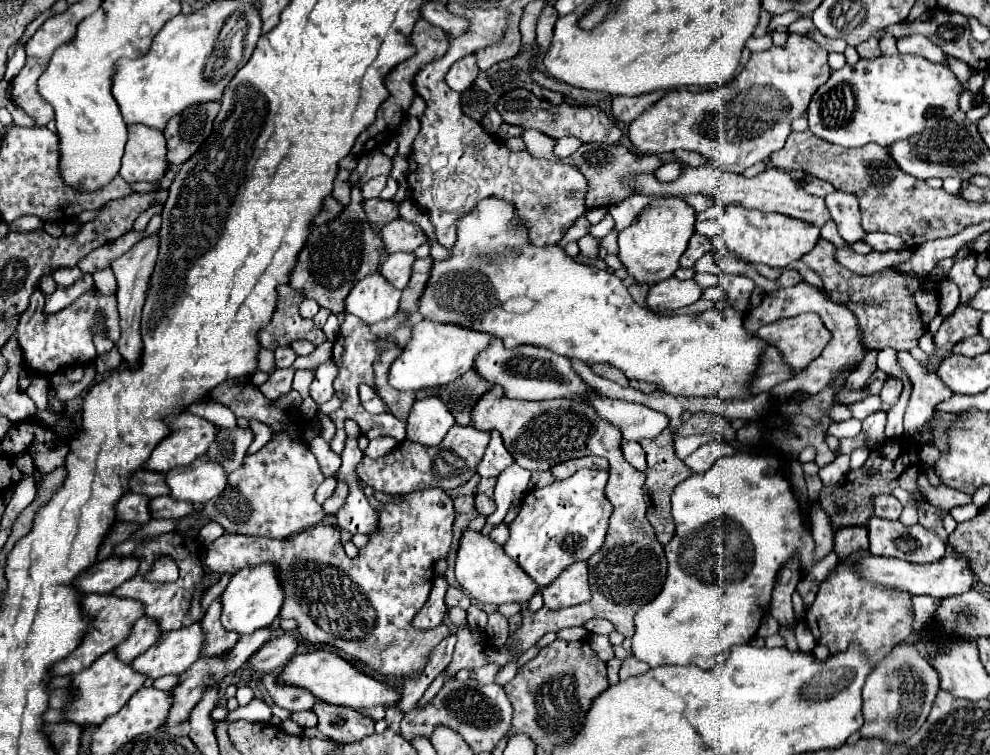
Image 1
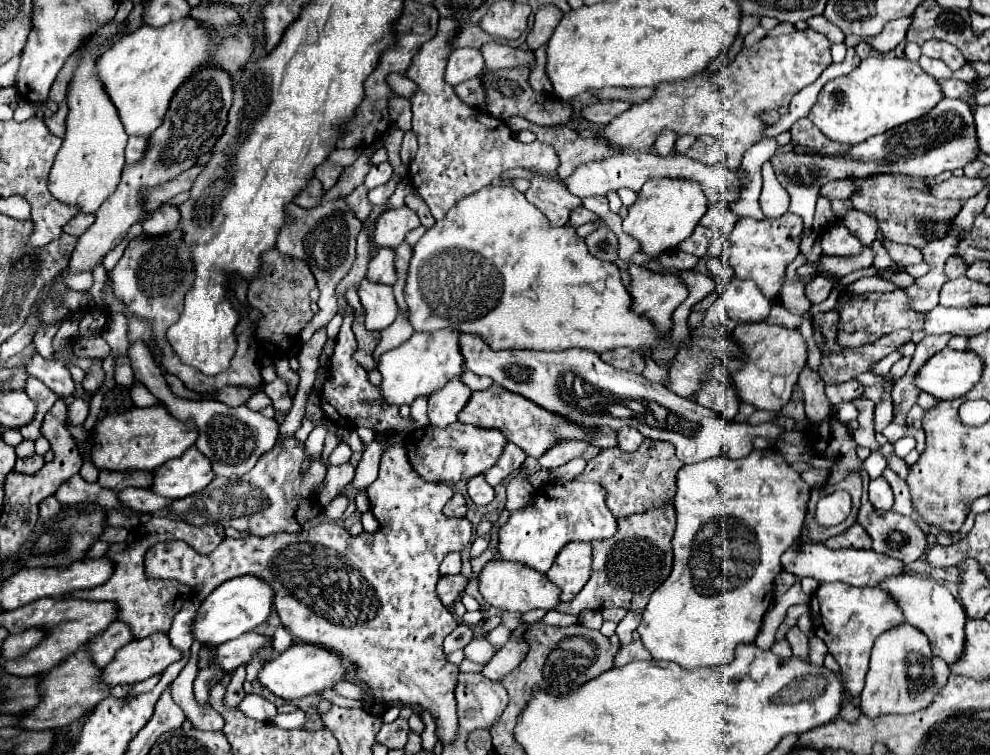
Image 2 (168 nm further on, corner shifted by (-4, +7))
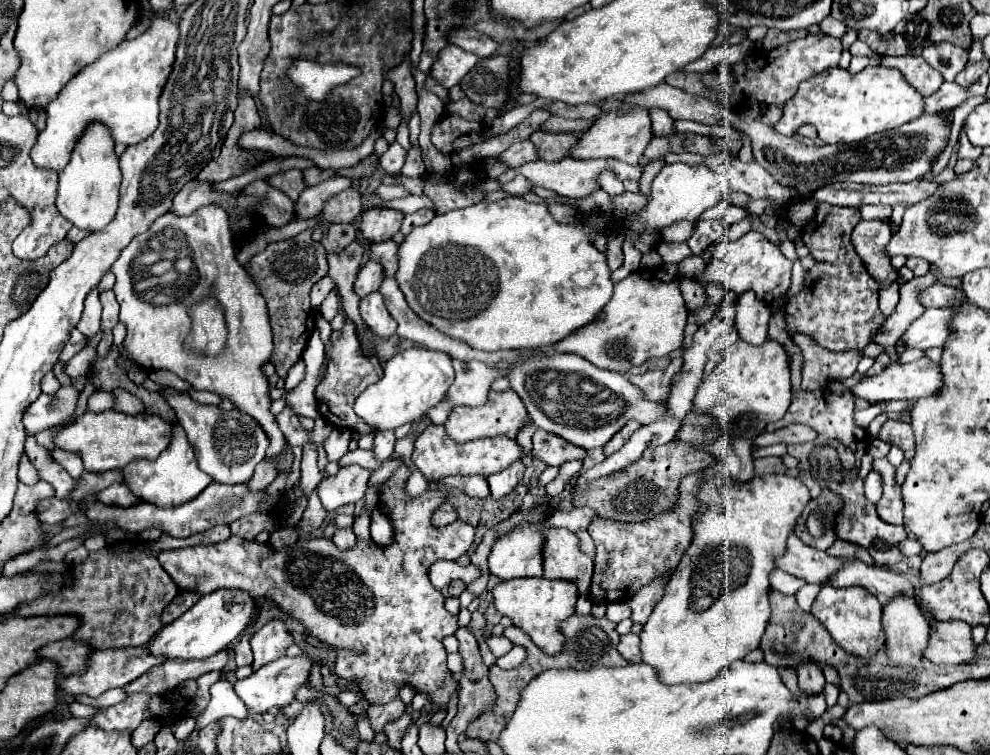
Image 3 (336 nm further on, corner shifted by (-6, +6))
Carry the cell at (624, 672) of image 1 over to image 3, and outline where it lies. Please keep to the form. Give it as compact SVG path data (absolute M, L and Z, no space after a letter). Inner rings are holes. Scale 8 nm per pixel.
M626 634L620 638L618 652L622 654L624 660L628 662L642 662L642 650L640 650L640 640L636 634Z

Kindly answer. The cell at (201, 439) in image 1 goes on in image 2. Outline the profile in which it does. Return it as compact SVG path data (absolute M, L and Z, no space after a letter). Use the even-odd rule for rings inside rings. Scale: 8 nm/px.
M134 407L124 413L110 413L96 423L90 439L90 459L96 467L122 469L146 469L154 471L166 461L180 457L198 439L194 421L180 421L172 417L164 407Z

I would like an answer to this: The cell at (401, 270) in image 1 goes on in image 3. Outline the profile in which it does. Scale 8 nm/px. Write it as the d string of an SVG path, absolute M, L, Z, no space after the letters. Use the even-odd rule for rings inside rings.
M368 260L362 268L360 268L360 276L356 278L356 284L354 284L354 290L360 298L364 298L366 294L370 292L376 292L380 290L384 282L384 268L374 262L374 260Z

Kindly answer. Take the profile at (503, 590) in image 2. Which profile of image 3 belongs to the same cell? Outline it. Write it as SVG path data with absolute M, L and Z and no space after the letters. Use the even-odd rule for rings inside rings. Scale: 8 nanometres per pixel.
M512 578L502 580L492 590L494 606L502 616L514 620L514 626L524 628L524 632L548 654L556 654L562 648L564 638L560 638L558 624L574 614L574 604L578 600L576 586L564 580L546 580L546 578Z

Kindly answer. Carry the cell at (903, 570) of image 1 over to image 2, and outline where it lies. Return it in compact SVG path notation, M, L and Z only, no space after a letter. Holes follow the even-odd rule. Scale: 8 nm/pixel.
M796 541L784 555L782 555L782 569L788 573L794 573L796 577L812 577L818 583L834 583L834 581L842 581L854 587L876 587L878 581L882 581L884 577L892 577L902 573L904 563L894 559L894 557L886 557L882 553L874 553L864 551L864 549L838 549L832 551L826 545L818 543L808 543L808 545L800 545L800 541Z

